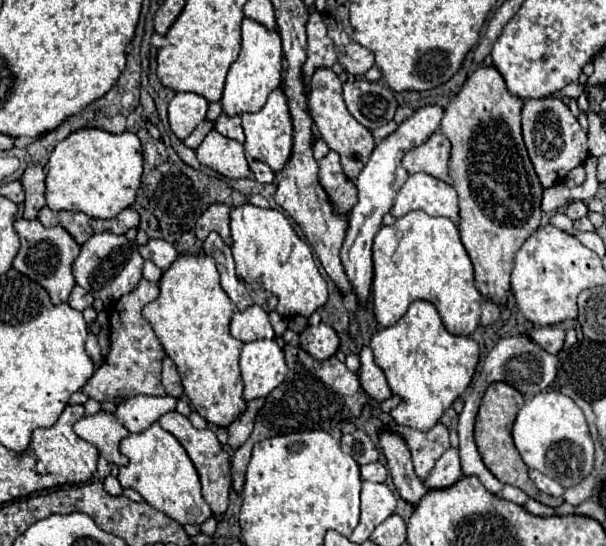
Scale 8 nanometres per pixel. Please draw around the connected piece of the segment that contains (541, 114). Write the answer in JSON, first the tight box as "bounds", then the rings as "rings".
{"bounds":[522,97,590,187],"rings":[[[544,97],[526,101],[522,107],[522,135],[542,187],[560,183],[570,169],[582,165],[590,155],[586,133],[582,133],[580,123],[560,99]]]}

